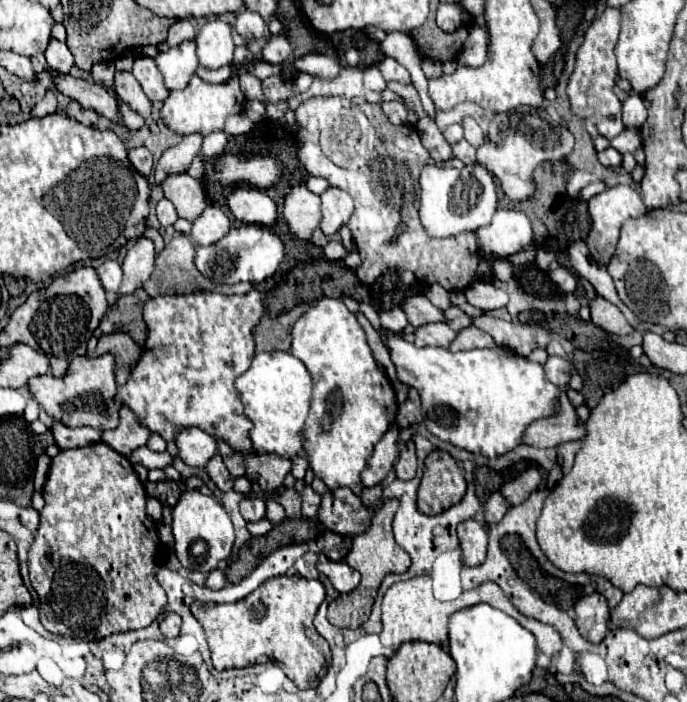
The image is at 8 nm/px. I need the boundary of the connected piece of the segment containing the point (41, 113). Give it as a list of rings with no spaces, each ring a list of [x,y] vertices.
[[[49,91],[49,93],[45,95],[45,99],[33,107],[31,115],[33,115],[33,117],[45,117],[45,115],[55,113],[55,111],[57,111],[57,97],[55,97],[55,93]]]

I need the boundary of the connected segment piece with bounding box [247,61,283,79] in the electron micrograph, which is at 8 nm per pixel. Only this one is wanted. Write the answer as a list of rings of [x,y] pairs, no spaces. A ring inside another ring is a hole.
[[[259,61],[259,63],[255,63],[255,65],[247,65],[247,71],[251,71],[253,75],[257,75],[259,79],[265,79],[265,77],[269,77],[269,75],[275,75],[275,73],[279,73],[283,67],[281,65],[269,65],[269,63],[265,63],[265,61]]]

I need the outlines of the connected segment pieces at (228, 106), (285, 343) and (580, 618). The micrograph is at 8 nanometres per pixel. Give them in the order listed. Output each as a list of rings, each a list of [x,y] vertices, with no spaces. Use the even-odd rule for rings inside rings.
[[[193,75],[185,89],[169,93],[169,97],[165,99],[163,109],[161,109],[161,119],[173,133],[179,133],[179,135],[189,135],[189,133],[207,135],[207,133],[219,131],[229,115],[241,113],[245,109],[245,101],[247,99],[241,93],[239,79],[235,75],[223,85],[211,85],[211,83],[203,81],[201,77]]]
[[[301,303],[291,311],[279,315],[277,319],[263,317],[255,329],[257,353],[261,351],[289,351],[291,349],[291,325],[309,309],[311,305]]]
[[[593,593],[579,599],[575,605],[575,613],[577,613],[575,625],[579,633],[591,643],[603,641],[607,633],[607,623],[609,623],[609,607],[605,597],[599,593]]]

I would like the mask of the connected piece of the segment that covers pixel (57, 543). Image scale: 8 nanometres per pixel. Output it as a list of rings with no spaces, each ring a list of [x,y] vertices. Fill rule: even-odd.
[[[95,443],[79,449],[63,449],[51,459],[51,469],[43,485],[43,499],[45,507],[39,513],[41,523],[29,549],[29,579],[39,595],[41,623],[49,633],[93,641],[109,637],[113,633],[149,627],[159,615],[165,613],[167,595],[153,573],[153,555],[159,539],[153,523],[147,521],[145,487],[127,457],[115,453],[105,443]],[[47,565],[59,565],[59,569],[55,567],[53,579],[49,581]]]

